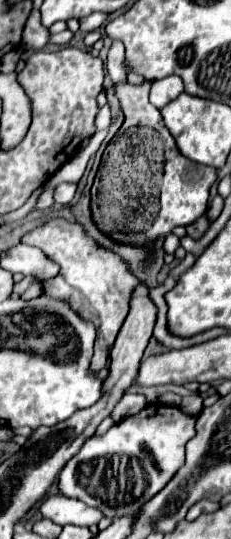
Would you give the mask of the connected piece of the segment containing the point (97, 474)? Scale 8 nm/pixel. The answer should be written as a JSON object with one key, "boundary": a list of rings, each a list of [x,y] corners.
{"boundary":[[[151,405],[137,417],[127,417],[121,423],[113,425],[105,435],[89,437],[81,445],[77,455],[73,455],[73,459],[69,459],[69,463],[61,469],[57,481],[59,493],[65,497],[79,499],[89,507],[97,507],[109,519],[133,513],[141,509],[155,493],[159,493],[171,481],[177,469],[183,467],[185,445],[193,435],[195,435],[195,417],[185,415],[179,407]]]}

